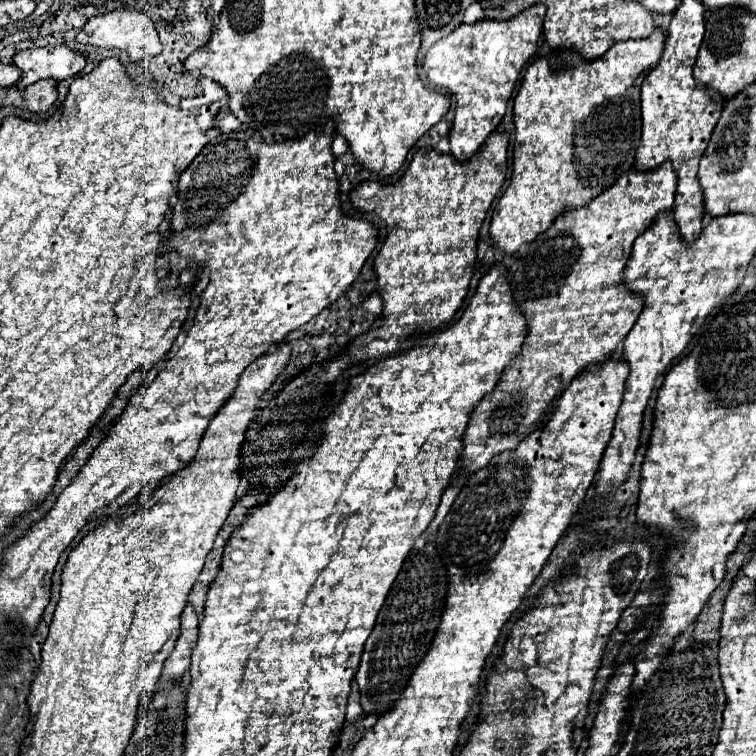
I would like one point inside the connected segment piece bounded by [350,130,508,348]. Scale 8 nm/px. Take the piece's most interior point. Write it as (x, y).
(433, 215)

